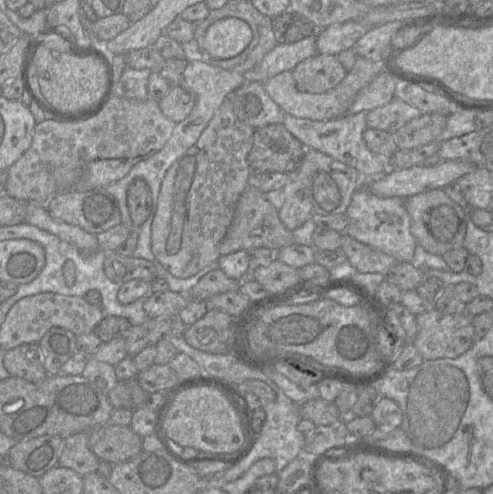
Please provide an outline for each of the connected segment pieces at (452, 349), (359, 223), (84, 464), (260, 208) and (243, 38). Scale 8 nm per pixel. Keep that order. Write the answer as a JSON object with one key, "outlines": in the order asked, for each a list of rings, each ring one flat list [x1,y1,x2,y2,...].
{"outlines":[[[437,309,416,316,417,335,413,345,424,360,440,358,455,359,468,351,475,343,475,332,472,317,466,313,445,314]],[[362,179,360,187,352,196,345,213,349,220,345,233,367,246,392,256,397,262,412,262,417,241,410,230,406,199,378,197,366,188,366,184,367,181]],[[89,432,75,433,63,440,58,465,70,468,82,477,97,471,99,458,91,451]],[[247,185,238,199,232,223,219,244,219,254,225,256,237,251,249,252,257,248,269,248,278,252,291,244,292,238,293,231,288,230,281,222,278,210,264,198,258,188]],[[224,18,212,23,202,37,202,51,214,59,228,59,244,50,252,37,247,22]]]}

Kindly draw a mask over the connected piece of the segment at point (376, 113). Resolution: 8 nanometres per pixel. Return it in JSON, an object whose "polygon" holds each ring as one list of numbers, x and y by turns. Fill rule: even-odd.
{"polygon":[[399,94,389,103,367,112,367,126,394,134,422,112,407,103]]}

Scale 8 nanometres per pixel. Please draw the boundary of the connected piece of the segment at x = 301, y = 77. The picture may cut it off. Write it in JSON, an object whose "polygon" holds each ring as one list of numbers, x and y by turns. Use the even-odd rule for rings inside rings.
{"polygon":[[316,54,297,64,291,71,297,87,319,94,337,87,347,75,336,55]]}

